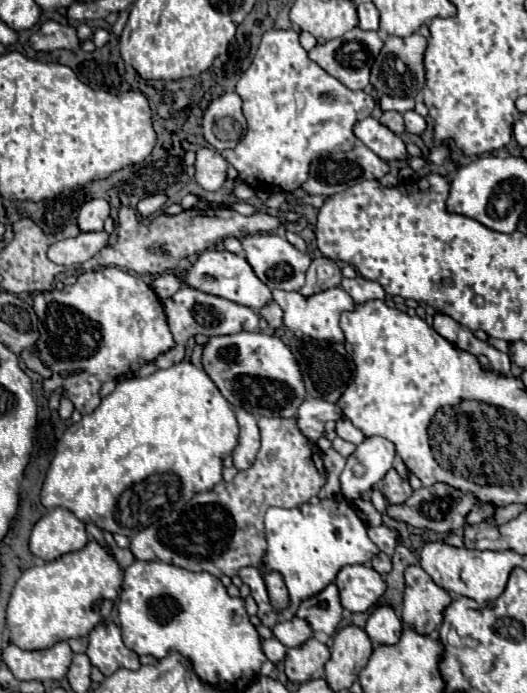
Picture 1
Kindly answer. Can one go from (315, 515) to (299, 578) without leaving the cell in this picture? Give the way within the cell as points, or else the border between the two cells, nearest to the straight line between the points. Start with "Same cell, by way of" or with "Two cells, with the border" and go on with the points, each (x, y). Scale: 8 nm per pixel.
Same cell, by way of (303, 547)

